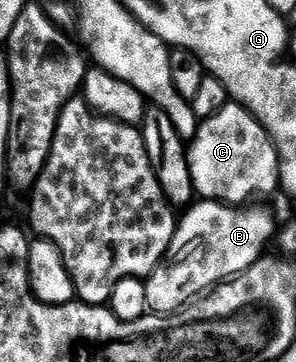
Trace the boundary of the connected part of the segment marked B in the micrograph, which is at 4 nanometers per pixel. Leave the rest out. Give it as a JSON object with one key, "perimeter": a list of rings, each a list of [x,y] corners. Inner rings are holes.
{"perimeter":[[[196,201],[179,216],[163,263],[147,276],[144,285],[153,312],[171,313],[187,307],[261,259],[264,245],[273,238],[276,223],[270,212],[252,206],[256,205]]]}

